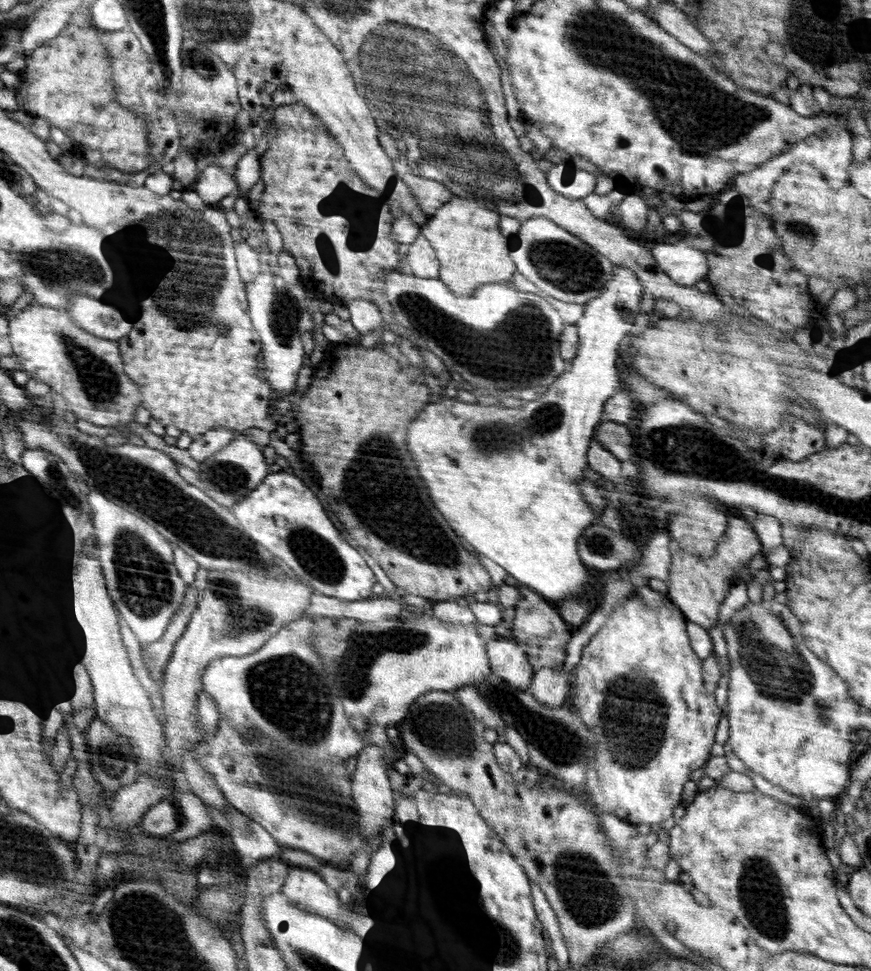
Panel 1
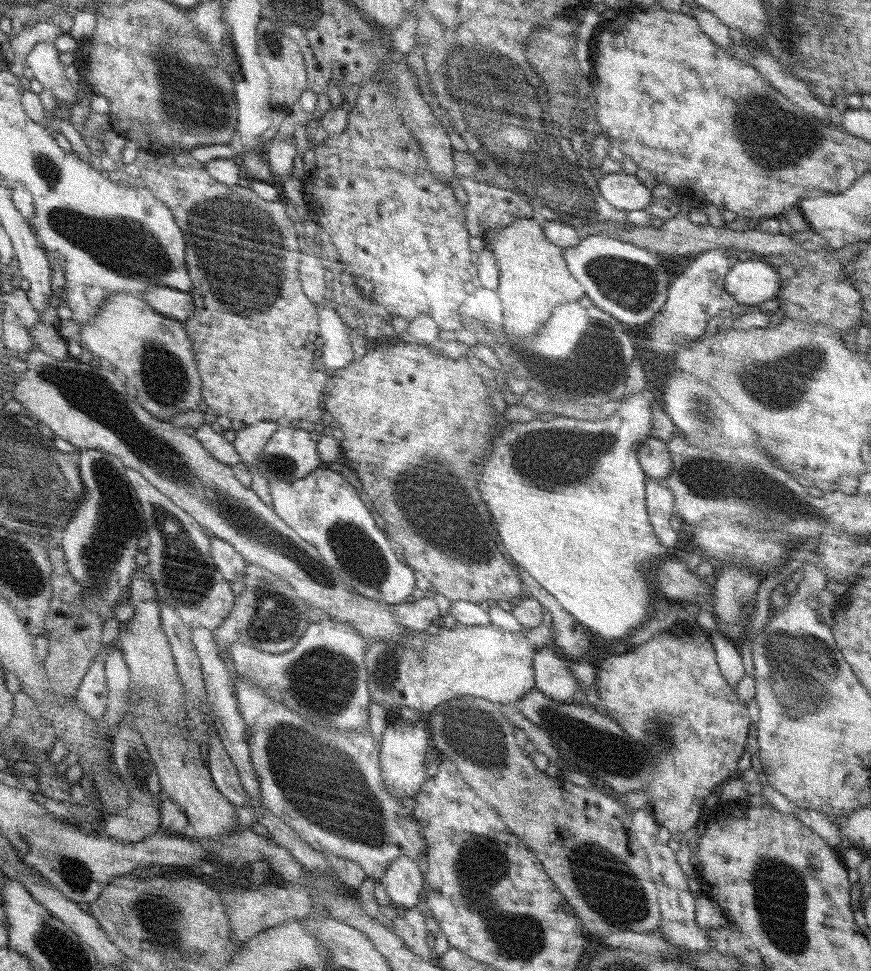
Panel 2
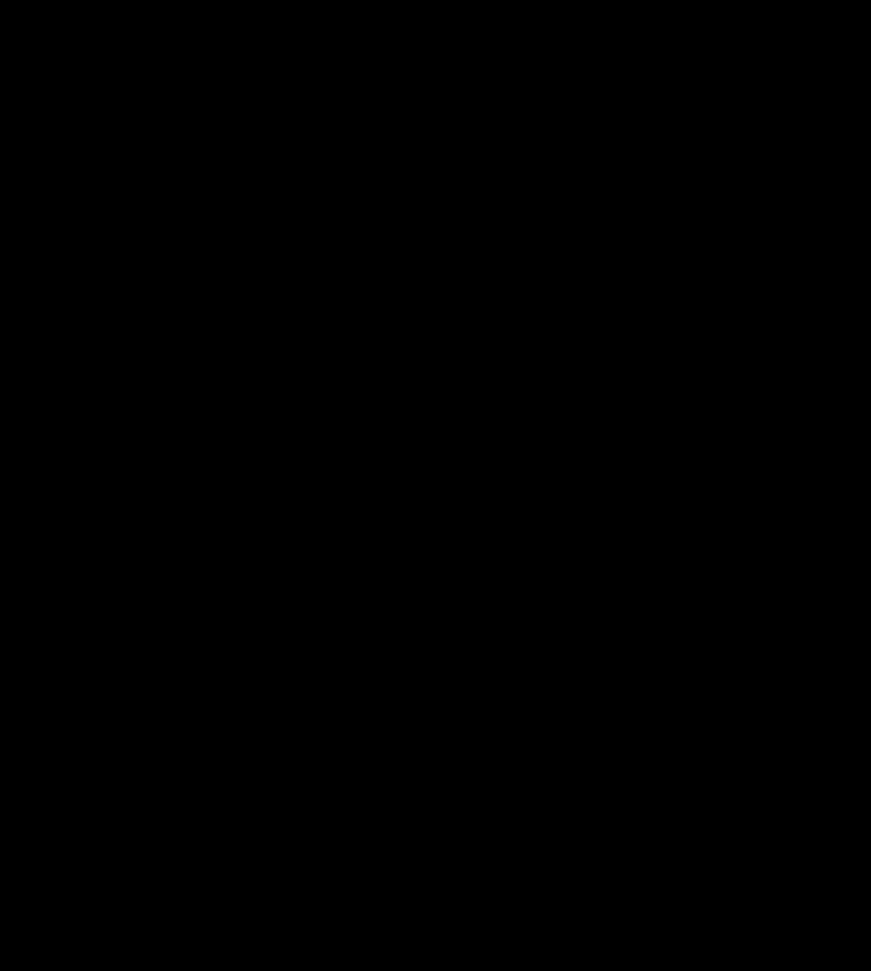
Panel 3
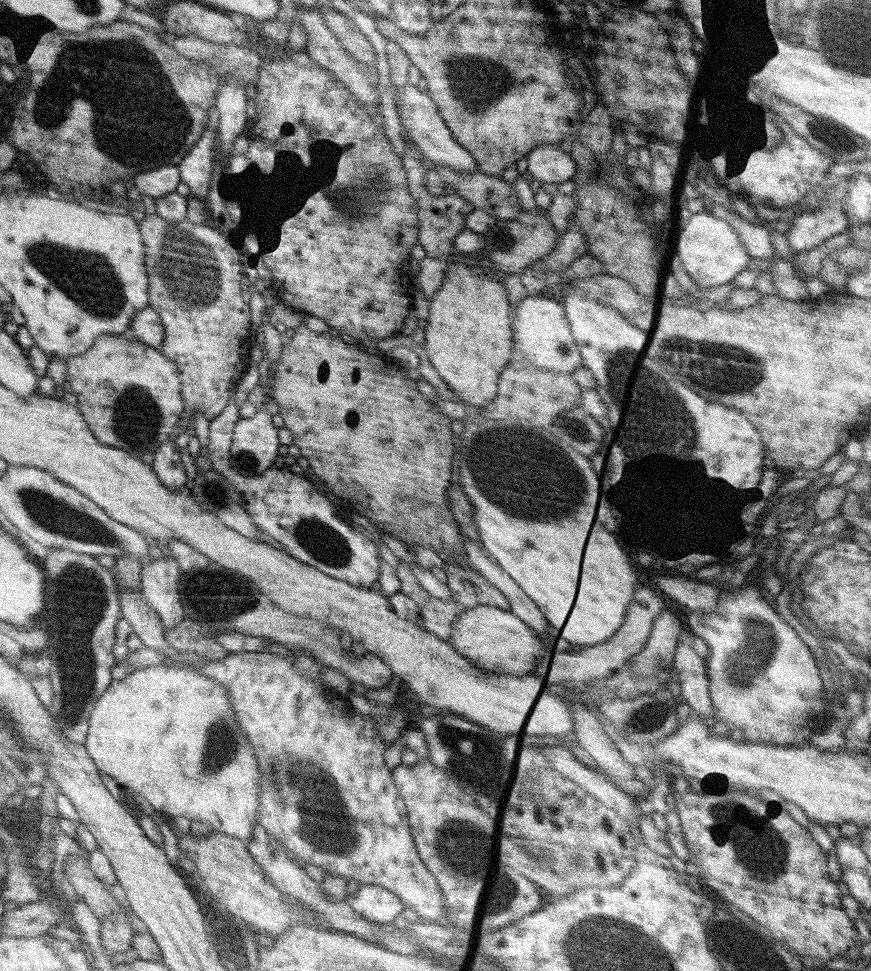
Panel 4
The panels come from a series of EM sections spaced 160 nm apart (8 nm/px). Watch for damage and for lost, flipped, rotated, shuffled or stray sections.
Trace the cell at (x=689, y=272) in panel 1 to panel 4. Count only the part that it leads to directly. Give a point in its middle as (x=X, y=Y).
(x=711, y=251)

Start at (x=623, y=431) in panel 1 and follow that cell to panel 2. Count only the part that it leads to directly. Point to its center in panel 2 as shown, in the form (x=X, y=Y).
(x=653, y=454)

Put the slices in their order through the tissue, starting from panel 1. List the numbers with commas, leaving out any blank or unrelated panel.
1, 2, 4

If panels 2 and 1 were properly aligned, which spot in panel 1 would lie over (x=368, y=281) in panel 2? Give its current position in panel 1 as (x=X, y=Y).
(x=309, y=282)

